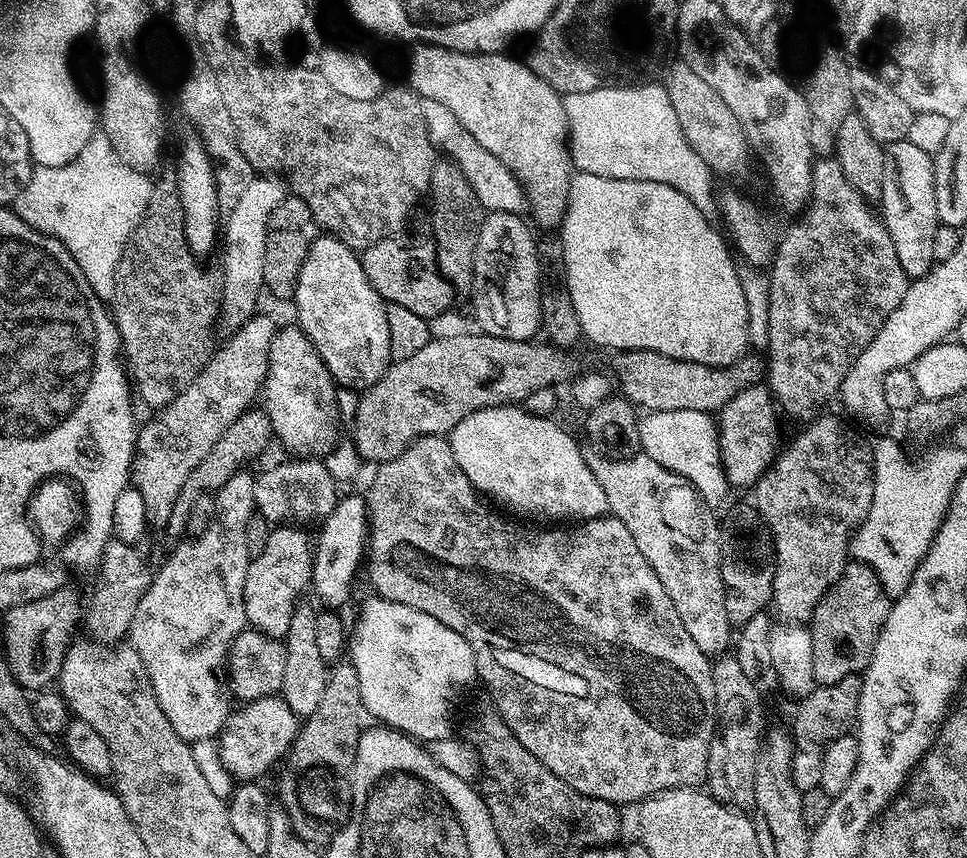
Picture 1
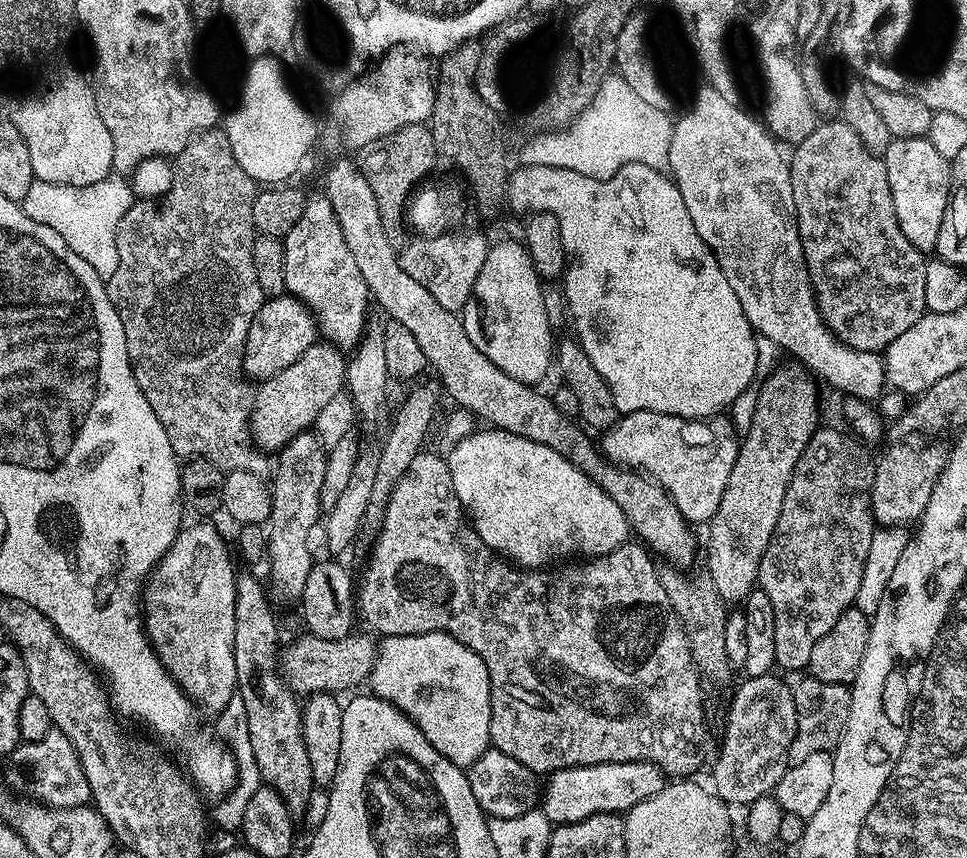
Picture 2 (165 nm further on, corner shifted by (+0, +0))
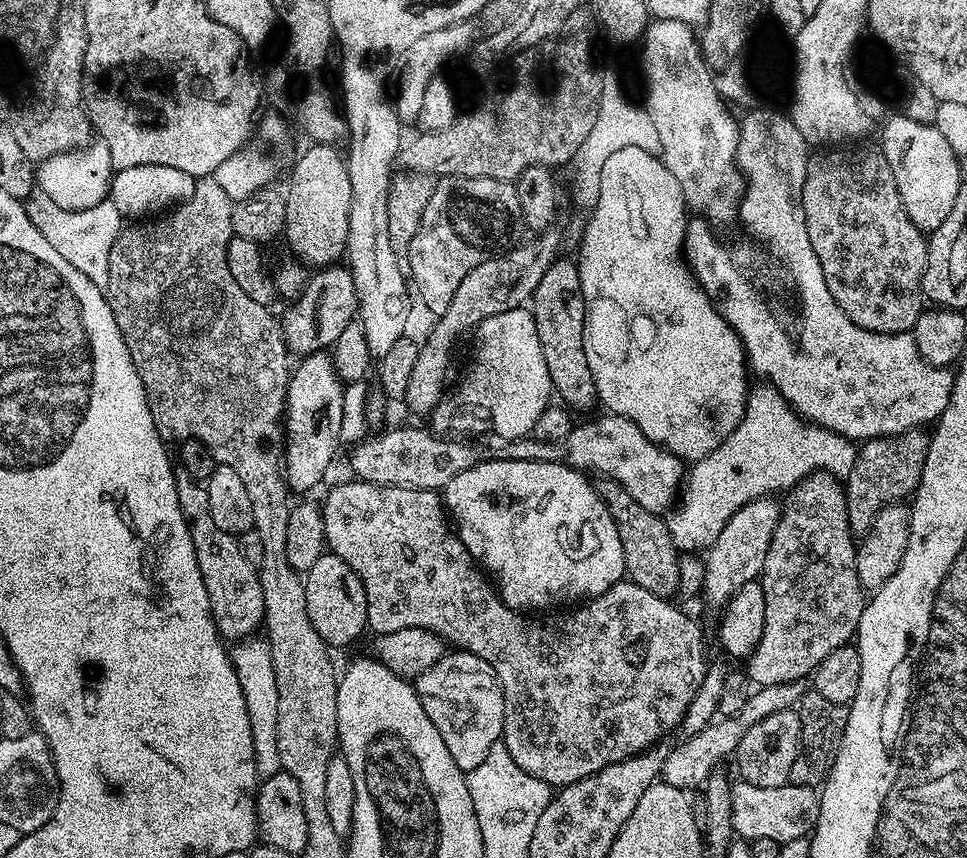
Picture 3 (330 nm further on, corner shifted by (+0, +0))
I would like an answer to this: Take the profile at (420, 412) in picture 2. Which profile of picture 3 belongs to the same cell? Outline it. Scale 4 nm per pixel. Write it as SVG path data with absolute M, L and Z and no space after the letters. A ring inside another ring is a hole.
M545 230L539 233L533 244L524 244L521 248L509 247L499 254L482 261L454 292L454 302L435 321L436 325L422 340L418 350L418 358L414 362L414 370L410 374L410 386L406 386L403 403L416 416L424 416L432 412L440 404L444 396L444 379L448 376L448 363L452 360L452 346L463 332L471 333L479 328L480 323L494 314L502 314L506 310L523 308L531 301L538 290L538 282L542 282L542 274L550 270L550 266L561 255L560 243L564 236L557 230Z

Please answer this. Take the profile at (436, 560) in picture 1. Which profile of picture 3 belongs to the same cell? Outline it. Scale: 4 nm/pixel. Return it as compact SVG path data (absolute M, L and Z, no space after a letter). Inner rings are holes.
M353 479L352 484L336 484L328 492L328 497L322 500L322 515L324 518L324 538L331 555L342 558L356 571L362 586L366 590L366 606L368 607L368 628L376 634L402 630L403 628L424 628L433 632L441 640L447 642L453 649L463 650L482 658L496 673L500 681L500 689L504 692L504 734L502 743L514 758L514 762L526 774L546 782L550 786L573 784L608 764L617 764L646 752L649 748L659 745L667 732L675 733L684 721L686 710L708 672L710 661L704 657L704 636L700 628L680 608L675 608L671 599L654 594L642 586L633 584L625 578L620 580L606 594L581 603L573 612L564 612L561 616L548 614L545 620L535 620L535 615L525 614L504 603L499 591L490 583L489 577L478 567L471 554L464 549L464 543L450 527L446 515L446 505L439 495L430 488L399 488L398 486L382 486L381 484L366 484L362 480Z

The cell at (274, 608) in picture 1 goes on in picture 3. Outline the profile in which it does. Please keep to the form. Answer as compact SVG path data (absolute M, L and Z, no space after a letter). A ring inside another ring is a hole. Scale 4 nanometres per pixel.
M321 350L318 352L311 352L309 356L303 357L299 363L300 365L298 365L297 368L295 365L295 367L291 369L288 377L288 393L284 399L285 409L282 417L282 428L286 433L286 440L288 436L288 442L285 444L285 446L283 443L282 446L282 472L286 477L286 483L289 489L291 489L293 493L310 491L311 488L323 478L324 471L331 466L332 459L334 459L336 456L336 447L341 447L342 441L340 435L342 434L342 394L344 393L345 386L345 383L343 380L341 380L340 375L336 373L336 363L332 361L332 357L327 351Z

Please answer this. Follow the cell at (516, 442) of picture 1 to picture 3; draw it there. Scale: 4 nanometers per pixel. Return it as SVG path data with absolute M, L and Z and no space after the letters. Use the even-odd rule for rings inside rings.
M484 458L473 468L462 470L442 489L447 515L464 549L494 581L501 600L512 608L552 610L555 604L567 600L580 602L606 594L610 586L625 579L618 526L614 526L614 518L610 518L610 510L606 510L593 481L584 476L587 475L583 471L556 460L518 462Z

